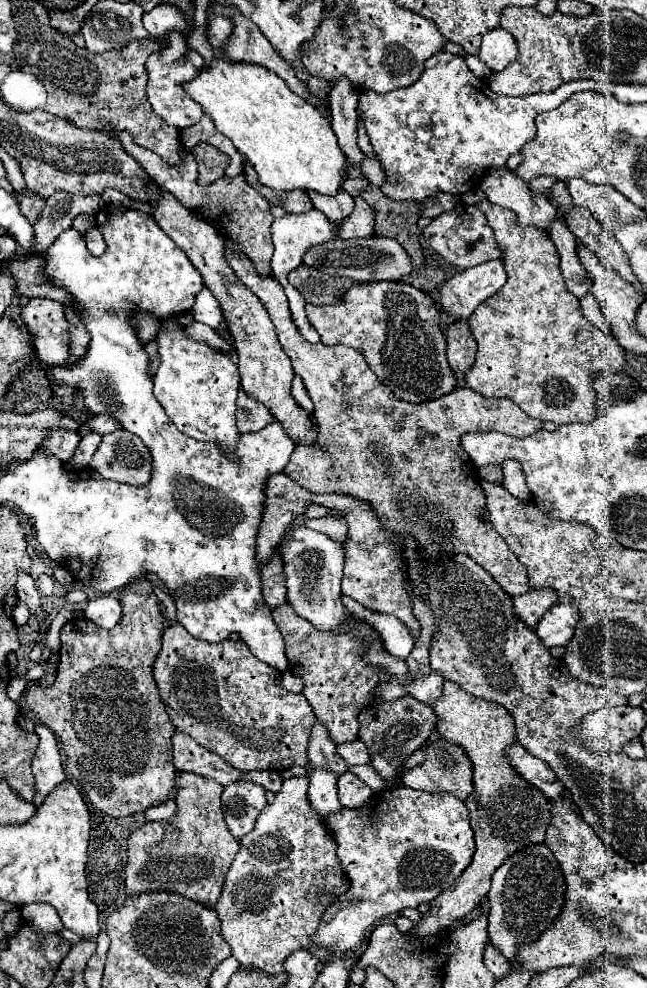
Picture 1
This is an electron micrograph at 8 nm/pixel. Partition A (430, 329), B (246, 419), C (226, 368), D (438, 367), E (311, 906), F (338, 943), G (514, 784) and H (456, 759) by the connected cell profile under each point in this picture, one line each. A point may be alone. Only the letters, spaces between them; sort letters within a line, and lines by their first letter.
A D
B
C
E
F
G
H

